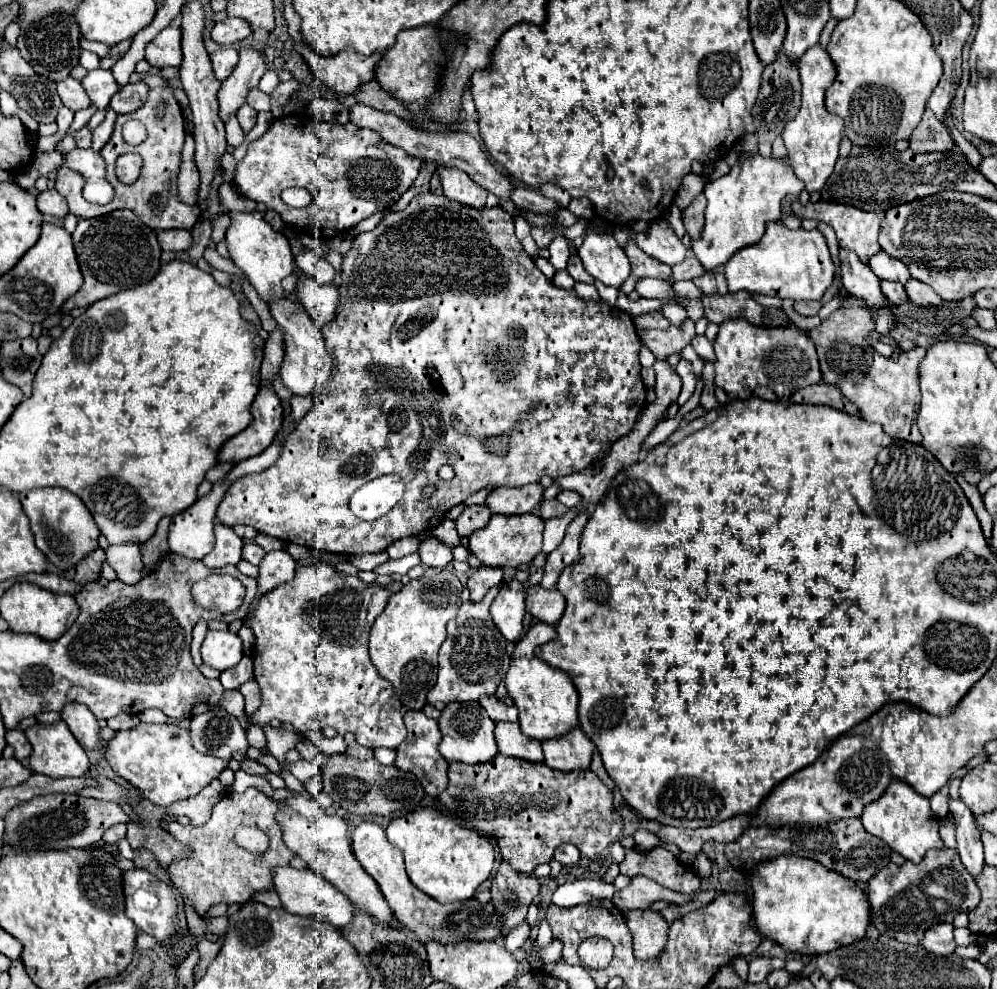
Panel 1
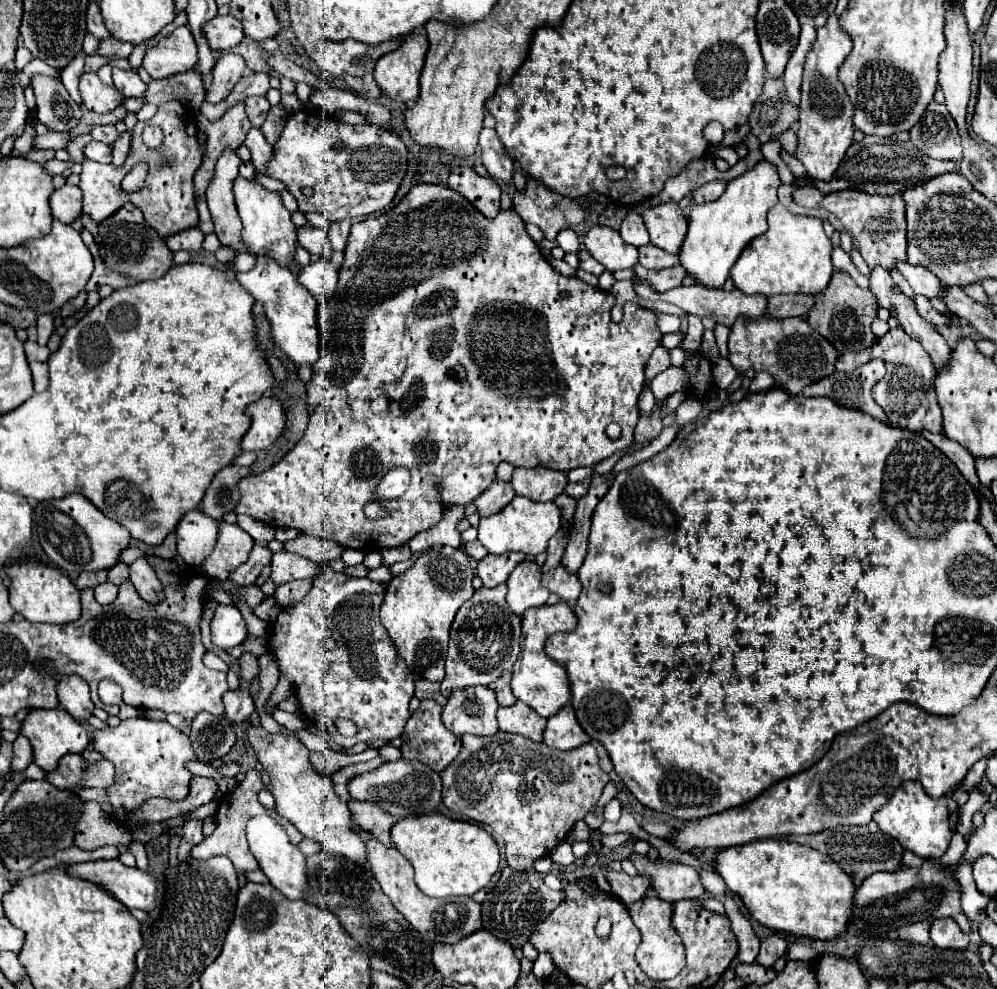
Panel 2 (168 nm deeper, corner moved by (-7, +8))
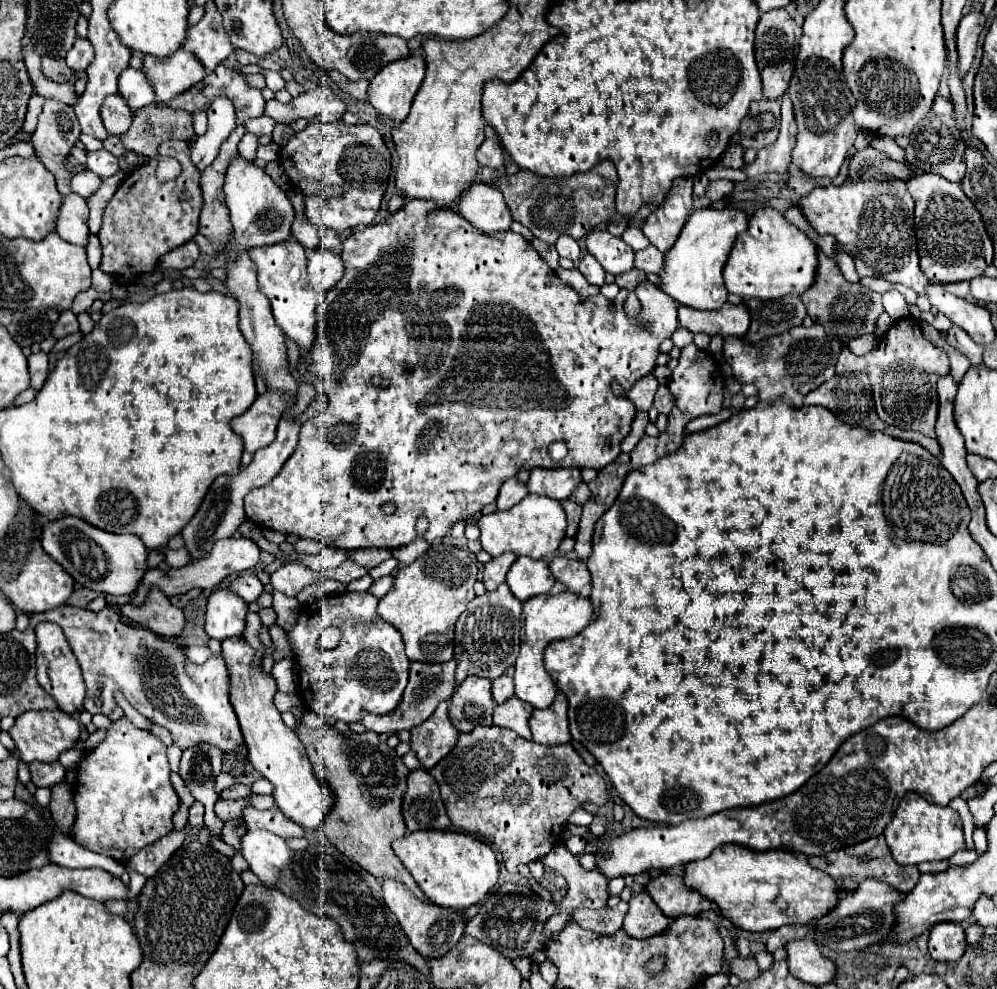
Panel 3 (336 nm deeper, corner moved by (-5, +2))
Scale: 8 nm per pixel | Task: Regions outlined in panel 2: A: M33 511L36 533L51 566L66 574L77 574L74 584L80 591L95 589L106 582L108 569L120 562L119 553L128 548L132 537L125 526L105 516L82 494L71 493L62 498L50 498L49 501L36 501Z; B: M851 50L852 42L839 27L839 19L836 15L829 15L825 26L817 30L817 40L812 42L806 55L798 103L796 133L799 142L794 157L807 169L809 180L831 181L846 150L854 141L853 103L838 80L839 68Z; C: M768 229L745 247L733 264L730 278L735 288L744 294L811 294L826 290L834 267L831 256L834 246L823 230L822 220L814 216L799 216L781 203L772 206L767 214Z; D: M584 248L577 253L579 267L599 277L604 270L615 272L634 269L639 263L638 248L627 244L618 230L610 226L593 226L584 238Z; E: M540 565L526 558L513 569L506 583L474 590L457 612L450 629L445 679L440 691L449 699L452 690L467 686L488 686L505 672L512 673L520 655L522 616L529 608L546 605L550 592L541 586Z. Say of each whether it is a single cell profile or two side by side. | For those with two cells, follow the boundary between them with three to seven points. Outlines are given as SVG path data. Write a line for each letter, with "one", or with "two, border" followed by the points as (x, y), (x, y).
A: two, border (107, 569), (84, 570), (77, 574)
B: one
C: one
D: two, border (584, 248), (595, 258), (605, 268)
E: two, border (506, 583), (505, 602), (521, 618)

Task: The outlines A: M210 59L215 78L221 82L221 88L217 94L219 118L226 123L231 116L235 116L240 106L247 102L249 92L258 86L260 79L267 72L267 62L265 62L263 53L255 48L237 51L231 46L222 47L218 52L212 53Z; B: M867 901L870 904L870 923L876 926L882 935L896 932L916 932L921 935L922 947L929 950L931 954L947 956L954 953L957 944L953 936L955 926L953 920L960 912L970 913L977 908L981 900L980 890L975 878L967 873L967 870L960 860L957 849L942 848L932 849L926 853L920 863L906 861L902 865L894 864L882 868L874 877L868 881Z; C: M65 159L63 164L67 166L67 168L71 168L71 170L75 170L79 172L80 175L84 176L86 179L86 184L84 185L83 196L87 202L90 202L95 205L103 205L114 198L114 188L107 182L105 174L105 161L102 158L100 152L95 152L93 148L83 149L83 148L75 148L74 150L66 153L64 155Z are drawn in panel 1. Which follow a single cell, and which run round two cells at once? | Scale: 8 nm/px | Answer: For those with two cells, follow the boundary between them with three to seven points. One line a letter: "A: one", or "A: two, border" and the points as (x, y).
A: two, border (239, 51), (238, 60), (231, 74), (221, 82)
B: two, border (952, 923), (937, 923), (920, 934)
C: one

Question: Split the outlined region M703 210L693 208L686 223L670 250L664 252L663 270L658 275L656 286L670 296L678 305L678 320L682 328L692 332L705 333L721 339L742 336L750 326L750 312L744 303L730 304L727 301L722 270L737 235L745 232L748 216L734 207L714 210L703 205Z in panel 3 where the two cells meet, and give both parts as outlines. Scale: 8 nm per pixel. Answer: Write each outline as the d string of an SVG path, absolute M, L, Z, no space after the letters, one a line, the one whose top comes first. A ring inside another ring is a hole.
M703 205L703 210L693 208L686 223L670 250L664 252L663 270L658 275L656 286L670 296L678 307L688 306L694 310L711 311L721 309L727 301L722 270L737 235L745 232L748 216L734 207L714 210Z
M726 302L721 309L711 311L681 305L678 307L678 320L681 327L693 335L705 333L710 337L720 336L721 339L742 338L750 326L750 312L744 303Z

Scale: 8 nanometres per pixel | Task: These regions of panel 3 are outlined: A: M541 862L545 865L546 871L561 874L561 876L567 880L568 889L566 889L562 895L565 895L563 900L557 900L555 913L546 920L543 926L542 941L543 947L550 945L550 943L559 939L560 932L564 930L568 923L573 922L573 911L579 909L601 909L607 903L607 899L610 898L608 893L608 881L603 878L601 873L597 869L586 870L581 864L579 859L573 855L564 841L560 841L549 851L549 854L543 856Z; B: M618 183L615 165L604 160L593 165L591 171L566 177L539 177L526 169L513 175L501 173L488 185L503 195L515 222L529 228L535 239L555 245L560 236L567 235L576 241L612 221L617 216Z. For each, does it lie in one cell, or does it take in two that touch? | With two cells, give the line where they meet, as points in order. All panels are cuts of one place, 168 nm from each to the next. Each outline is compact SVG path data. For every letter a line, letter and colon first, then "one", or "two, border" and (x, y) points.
A: one
B: one

